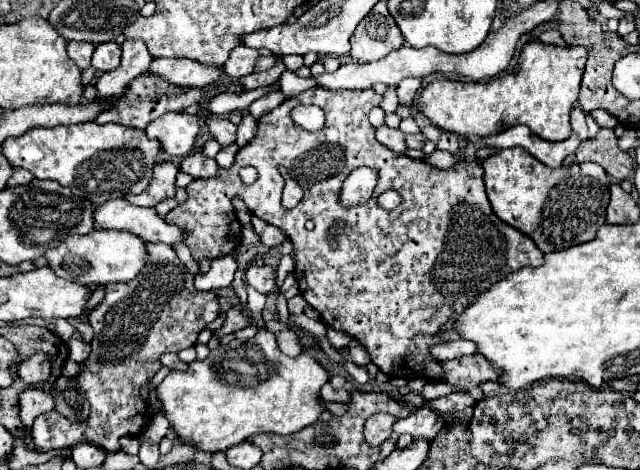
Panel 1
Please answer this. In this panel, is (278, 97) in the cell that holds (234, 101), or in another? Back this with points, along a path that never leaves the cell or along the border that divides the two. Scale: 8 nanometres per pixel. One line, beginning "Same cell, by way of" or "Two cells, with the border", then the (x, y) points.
Two cells, with the border (247, 111), (251, 103), (253, 103), (258, 98), (271, 92), (276, 92), (280, 90)

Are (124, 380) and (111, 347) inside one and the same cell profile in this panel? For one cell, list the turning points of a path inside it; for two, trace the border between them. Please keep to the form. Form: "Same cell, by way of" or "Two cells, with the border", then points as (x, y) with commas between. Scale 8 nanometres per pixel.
Same cell, by way of (109, 365)

